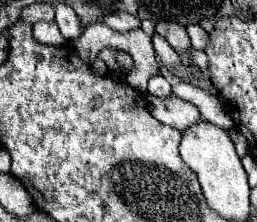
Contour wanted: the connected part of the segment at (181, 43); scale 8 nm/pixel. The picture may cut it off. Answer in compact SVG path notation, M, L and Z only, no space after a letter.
M156 21L156 31L166 37L166 41L180 53L190 49L190 39L186 35L186 27L174 23L174 21Z

